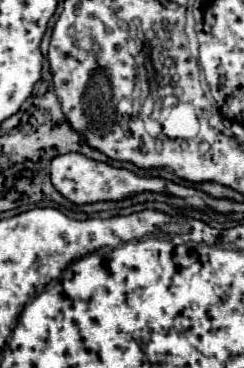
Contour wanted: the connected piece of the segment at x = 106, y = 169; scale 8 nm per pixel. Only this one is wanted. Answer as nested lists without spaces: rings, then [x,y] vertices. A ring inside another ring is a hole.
[[[67,153],[59,155],[51,161],[51,183],[55,189],[69,199],[75,205],[85,203],[99,203],[99,201],[123,201],[127,197],[133,197],[137,193],[165,193],[165,181],[163,179],[151,179],[151,177],[137,177],[135,173],[127,169],[115,169],[105,163],[97,163],[93,159],[87,159],[79,153]]]

